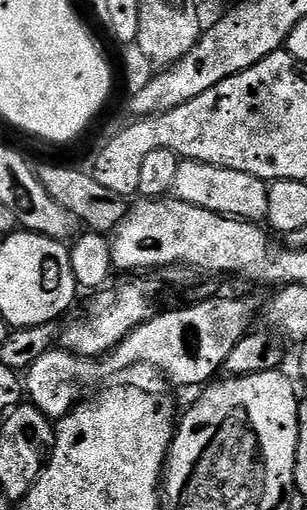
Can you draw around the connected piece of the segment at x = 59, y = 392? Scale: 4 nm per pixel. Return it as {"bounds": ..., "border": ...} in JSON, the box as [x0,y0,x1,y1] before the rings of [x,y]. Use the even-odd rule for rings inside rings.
{"bounds":[26,297,256,419],"border":[[[208,297],[185,309],[157,312],[152,320],[139,325],[123,343],[107,354],[106,360],[79,357],[63,347],[53,347],[26,370],[27,400],[49,419],[59,419],[93,391],[99,390],[107,373],[120,373],[131,365],[140,364],[161,369],[176,385],[207,386],[223,370],[230,351],[234,351],[242,338],[248,336],[255,313],[256,301],[252,297]]]}

